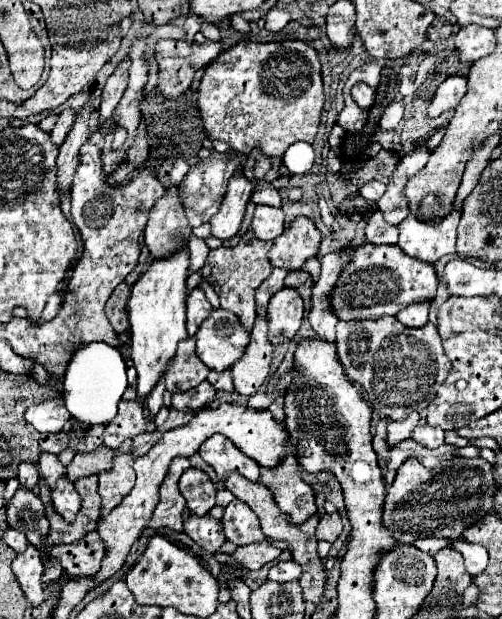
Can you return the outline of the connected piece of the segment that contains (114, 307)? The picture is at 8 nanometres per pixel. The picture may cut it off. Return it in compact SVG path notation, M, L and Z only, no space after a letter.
M127 283L117 285L117 289L113 291L113 295L109 297L107 305L105 305L105 315L109 317L109 323L113 325L113 329L117 333L127 331L129 321L127 321L127 299L129 299L131 287Z

